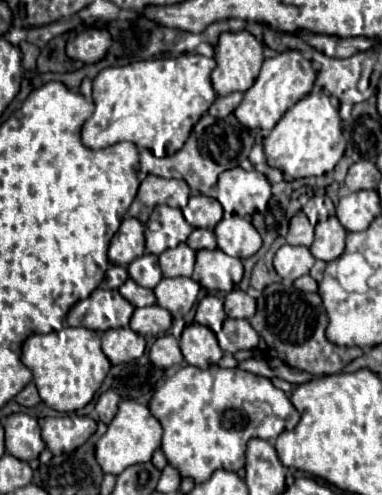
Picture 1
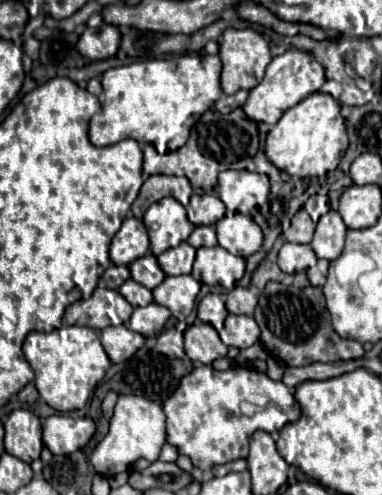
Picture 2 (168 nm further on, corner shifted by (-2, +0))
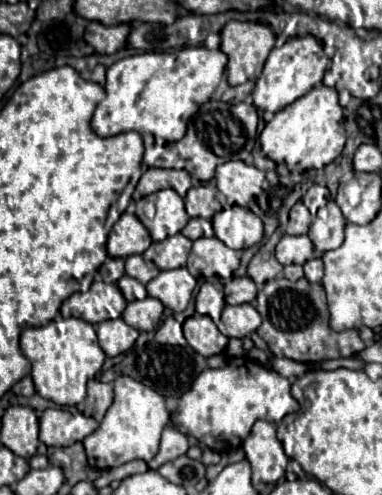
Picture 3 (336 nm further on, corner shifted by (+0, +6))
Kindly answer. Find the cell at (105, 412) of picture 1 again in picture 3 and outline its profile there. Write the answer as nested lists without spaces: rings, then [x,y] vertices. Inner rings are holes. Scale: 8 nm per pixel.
[[[98,379],[88,381],[88,397],[86,397],[86,409],[84,413],[94,417],[96,421],[102,421],[108,407],[112,405],[112,383],[102,383]]]

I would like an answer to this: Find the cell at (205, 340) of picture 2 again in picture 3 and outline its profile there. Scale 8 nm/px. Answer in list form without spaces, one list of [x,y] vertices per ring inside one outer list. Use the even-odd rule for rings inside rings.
[[[198,313],[184,321],[184,337],[192,349],[200,355],[210,357],[226,349],[228,337],[224,337],[210,317],[200,317]]]

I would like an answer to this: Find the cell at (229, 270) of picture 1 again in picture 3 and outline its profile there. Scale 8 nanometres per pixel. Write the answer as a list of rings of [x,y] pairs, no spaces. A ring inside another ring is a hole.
[[[216,237],[196,239],[188,257],[188,271],[194,277],[202,275],[206,279],[212,275],[228,279],[238,269],[238,265],[240,265],[240,251],[226,247]]]

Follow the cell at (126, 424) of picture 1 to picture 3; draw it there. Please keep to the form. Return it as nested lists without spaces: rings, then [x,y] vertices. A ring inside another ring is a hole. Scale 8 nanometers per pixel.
[[[120,375],[114,381],[114,401],[108,413],[104,415],[100,427],[82,441],[88,465],[94,469],[108,469],[124,465],[132,459],[150,461],[158,453],[160,433],[168,423],[170,423],[170,413],[166,409],[164,397],[136,379]]]

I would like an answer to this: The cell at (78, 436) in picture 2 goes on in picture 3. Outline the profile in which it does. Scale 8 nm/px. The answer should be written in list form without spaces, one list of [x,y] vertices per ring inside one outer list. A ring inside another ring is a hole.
[[[46,409],[40,417],[40,441],[48,447],[68,447],[94,433],[98,423],[68,409]]]

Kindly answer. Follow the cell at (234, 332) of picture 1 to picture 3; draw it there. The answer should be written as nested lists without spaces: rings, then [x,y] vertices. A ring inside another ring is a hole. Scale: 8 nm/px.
[[[244,303],[244,305],[234,305],[234,307],[226,305],[222,321],[226,325],[228,337],[248,337],[252,331],[260,327],[262,317],[254,309],[254,305]]]

